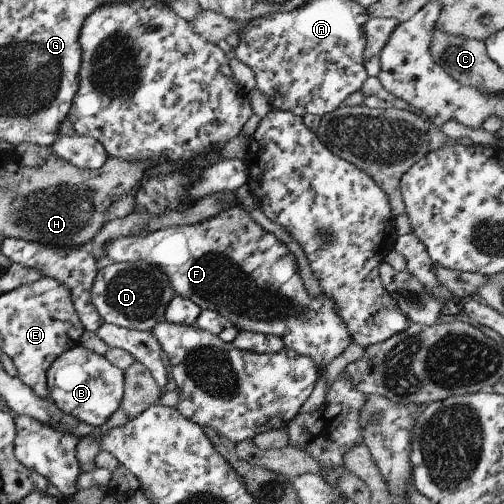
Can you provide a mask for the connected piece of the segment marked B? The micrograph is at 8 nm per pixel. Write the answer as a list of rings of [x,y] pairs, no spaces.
[[[81,344],[66,351],[66,356],[58,357],[58,364],[50,368],[50,399],[63,413],[70,414],[80,422],[90,426],[100,426],[121,408],[124,402],[125,370]]]

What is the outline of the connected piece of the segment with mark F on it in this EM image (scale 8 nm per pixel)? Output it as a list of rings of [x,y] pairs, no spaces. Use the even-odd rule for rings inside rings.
[[[234,206],[220,214],[189,225],[169,226],[153,233],[142,233],[133,237],[120,236],[106,242],[104,252],[115,263],[144,260],[161,268],[170,276],[176,296],[190,298],[201,310],[208,309],[221,313],[230,325],[239,331],[274,334],[285,341],[285,348],[302,356],[310,356],[318,366],[325,368],[336,356],[340,356],[352,343],[349,328],[336,312],[336,304],[323,294],[314,298],[302,282],[298,272],[297,257],[283,243],[273,239],[257,221],[242,207]]]

